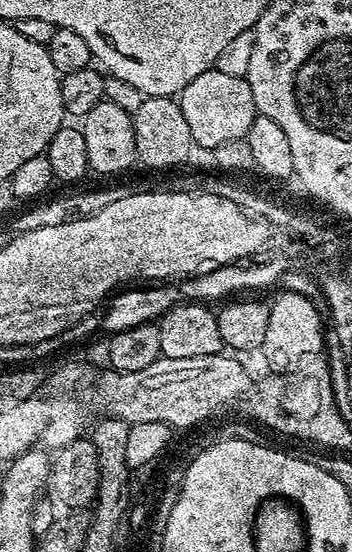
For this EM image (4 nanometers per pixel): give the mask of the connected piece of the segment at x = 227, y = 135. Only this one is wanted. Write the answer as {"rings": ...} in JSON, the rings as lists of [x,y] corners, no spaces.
{"rings":[[[216,66],[205,74],[195,74],[193,79],[181,89],[177,99],[185,122],[189,122],[189,134],[196,145],[208,150],[225,146],[234,140],[246,137],[249,126],[253,126],[257,115],[253,102],[253,90],[242,75],[234,76],[231,72],[222,72]]]}

